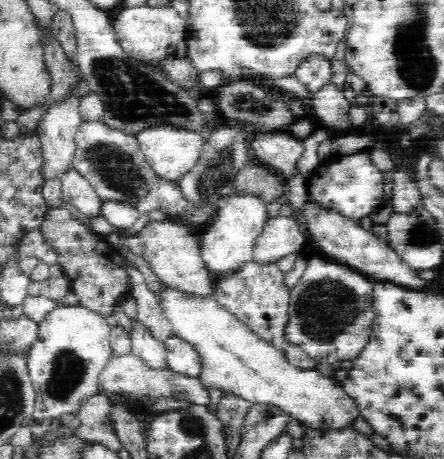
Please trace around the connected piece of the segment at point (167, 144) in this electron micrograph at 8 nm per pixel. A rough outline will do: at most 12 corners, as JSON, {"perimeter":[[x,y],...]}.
{"perimeter":[[166,123],[135,135],[161,177],[180,180],[203,145],[197,132]]}

